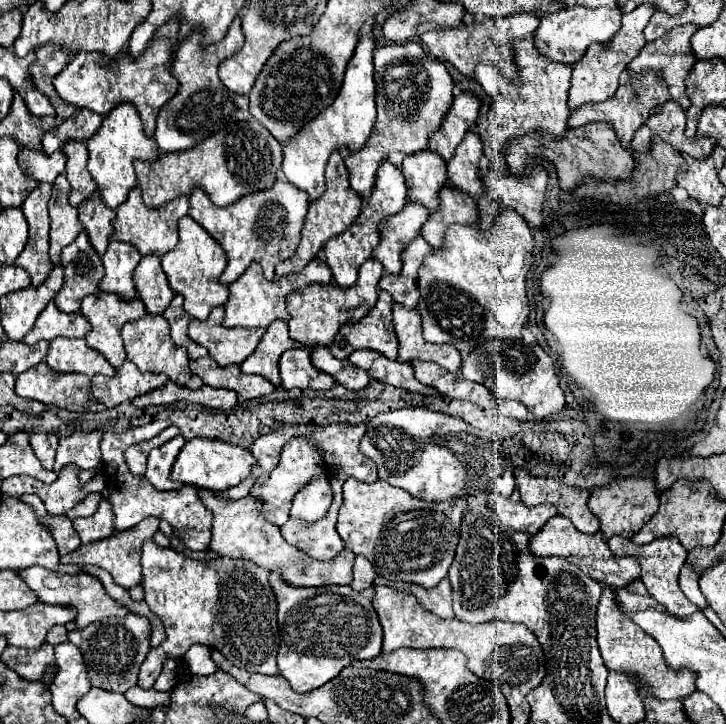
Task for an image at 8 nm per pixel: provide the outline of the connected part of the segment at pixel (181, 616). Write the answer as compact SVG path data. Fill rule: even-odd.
M146 541L142 547L142 587L144 601L150 611L158 615L166 629L166 641L150 649L142 663L138 685L152 689L168 657L182 657L190 645L204 643L220 649L226 659L246 671L278 675L278 625L276 625L276 599L268 585L268 571L254 563L236 559L194 561L170 547L158 547Z

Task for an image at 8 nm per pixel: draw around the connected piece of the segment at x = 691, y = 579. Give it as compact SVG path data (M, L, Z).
M688 565L680 571L680 589L682 589L682 593L684 593L692 603L698 605L698 609L706 609L706 607L708 607L704 595L702 595L700 589L698 589L698 575L696 575Z

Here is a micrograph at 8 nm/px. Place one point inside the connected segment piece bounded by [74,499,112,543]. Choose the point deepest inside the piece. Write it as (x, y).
(90, 530)

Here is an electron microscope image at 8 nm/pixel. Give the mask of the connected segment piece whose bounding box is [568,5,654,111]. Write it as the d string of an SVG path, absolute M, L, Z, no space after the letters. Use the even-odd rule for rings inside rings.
M640 5L632 13L622 15L622 27L616 31L616 35L608 43L594 43L586 49L586 53L574 63L572 67L572 87L568 93L568 107L570 111L576 111L588 103L600 103L610 99L618 89L618 77L626 69L626 65L640 53L640 49L646 45L642 29L646 27L648 19L652 17L654 7Z

